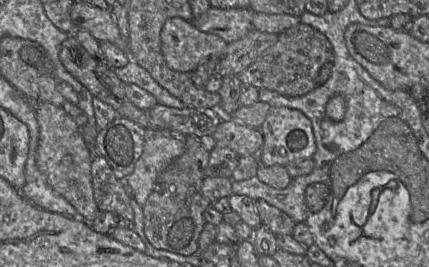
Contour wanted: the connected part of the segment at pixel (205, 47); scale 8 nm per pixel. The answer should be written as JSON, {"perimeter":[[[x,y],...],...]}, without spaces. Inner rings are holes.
{"perimeter":[[[168,19],[161,30],[163,58],[174,71],[190,73],[211,57],[226,54],[228,43],[215,34],[198,30],[191,21]]]}

